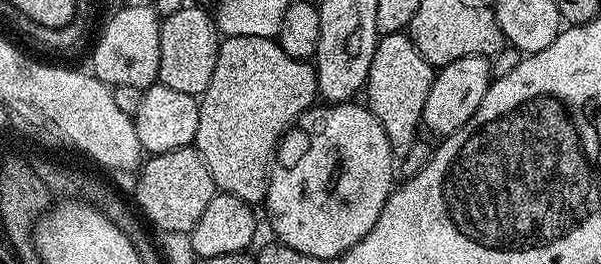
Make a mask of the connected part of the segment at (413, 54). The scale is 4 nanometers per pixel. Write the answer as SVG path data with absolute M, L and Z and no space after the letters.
M408 34L381 35L378 38L375 57L371 57L371 73L364 85L363 95L369 98L367 106L370 113L377 118L379 125L383 125L383 133L387 133L387 141L391 145L394 156L405 156L411 149L411 145L418 142L417 127L419 131L423 123L421 117L423 105L427 105L427 93L433 84L434 74L434 68L430 67L429 62L421 56L419 49L415 49Z

